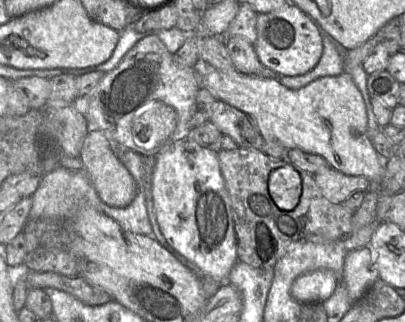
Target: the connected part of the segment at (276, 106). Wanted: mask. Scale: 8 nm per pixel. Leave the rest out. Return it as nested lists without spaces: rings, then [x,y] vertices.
[[[203,64],[200,65],[199,71],[201,87],[206,88],[217,101],[222,101],[251,116],[264,142],[278,142],[286,149],[297,147],[319,155],[333,169],[346,175],[364,176],[379,185],[388,160],[376,151],[368,136],[367,107],[362,93],[349,74],[321,77],[298,90],[291,90],[280,83],[279,77],[248,75],[239,71],[222,72]]]

